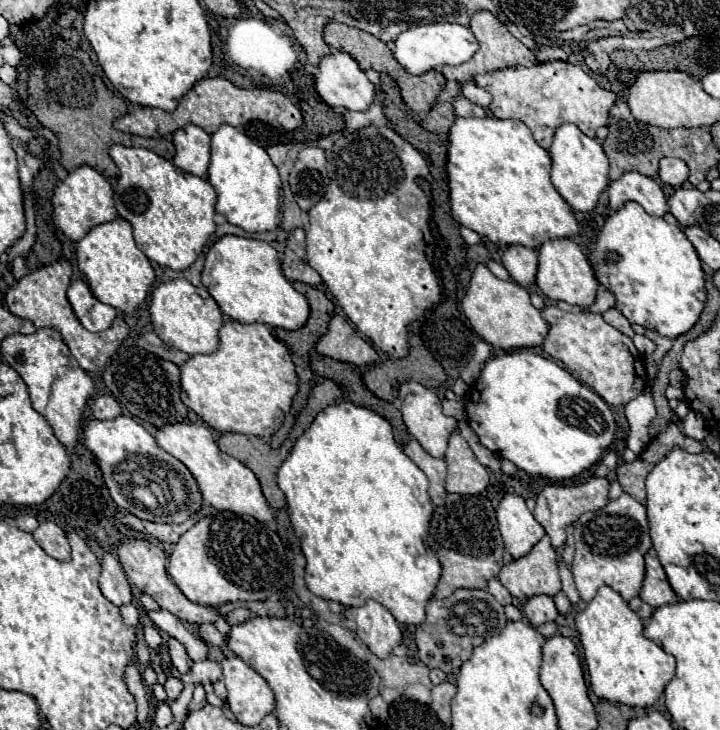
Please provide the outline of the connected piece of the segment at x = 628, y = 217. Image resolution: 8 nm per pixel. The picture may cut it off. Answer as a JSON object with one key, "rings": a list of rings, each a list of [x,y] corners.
{"rings":[[[626,202],[606,218],[600,232],[590,240],[588,262],[594,270],[596,280],[614,294],[614,308],[620,310],[630,324],[640,324],[646,330],[656,330],[664,338],[676,338],[688,332],[704,308],[704,272],[694,246],[678,224],[670,224],[664,218],[646,214],[646,210],[638,202]]]}

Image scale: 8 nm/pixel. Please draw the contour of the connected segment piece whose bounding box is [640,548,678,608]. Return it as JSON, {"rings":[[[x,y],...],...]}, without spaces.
{"rings":[[[650,548],[644,556],[646,560],[646,576],[642,582],[642,590],[640,590],[640,598],[650,604],[652,608],[664,606],[664,604],[672,604],[678,600],[678,596],[674,594],[674,590],[670,588],[664,568],[656,556],[656,552]]]}

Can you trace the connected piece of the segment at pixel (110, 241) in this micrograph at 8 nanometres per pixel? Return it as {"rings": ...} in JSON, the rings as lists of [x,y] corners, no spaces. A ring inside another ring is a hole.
{"rings":[[[120,216],[94,226],[82,240],[78,240],[76,262],[92,296],[122,312],[136,310],[140,302],[148,296],[154,282],[154,270],[150,266],[150,260],[136,248],[132,238],[132,226]]]}

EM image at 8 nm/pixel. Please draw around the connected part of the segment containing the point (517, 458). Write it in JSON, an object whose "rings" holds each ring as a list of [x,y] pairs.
{"rings":[[[526,350],[508,352],[504,356],[494,356],[484,362],[480,378],[470,388],[466,400],[466,414],[468,424],[476,432],[482,446],[492,450],[500,458],[514,462],[520,470],[550,480],[568,480],[590,468],[594,462],[600,460],[600,456],[606,454],[606,450],[614,442],[616,432],[614,416],[608,404],[596,392],[580,384],[554,360]]]}

